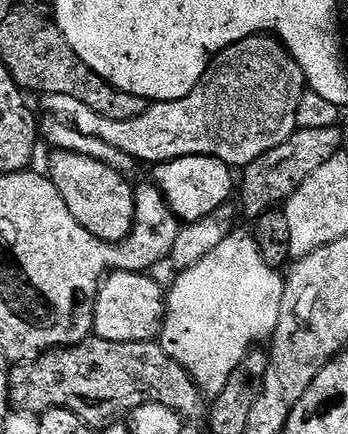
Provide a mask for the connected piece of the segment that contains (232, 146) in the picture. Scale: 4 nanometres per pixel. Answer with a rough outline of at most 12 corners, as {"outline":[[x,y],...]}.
{"outline":[[274,35],[217,53],[127,122],[69,94],[46,115],[154,166],[242,170],[295,133],[303,71]]}

